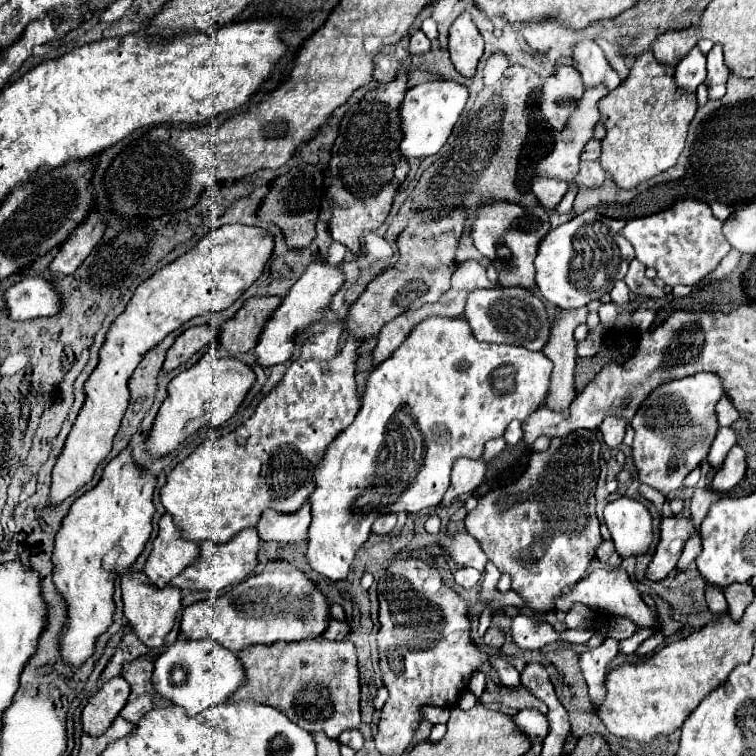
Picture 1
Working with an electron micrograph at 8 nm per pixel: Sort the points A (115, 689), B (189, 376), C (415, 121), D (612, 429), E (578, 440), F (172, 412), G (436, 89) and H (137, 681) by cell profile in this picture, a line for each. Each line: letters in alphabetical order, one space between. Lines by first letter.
A
B F
C G
D
E
H

